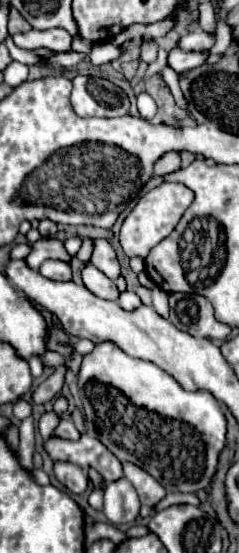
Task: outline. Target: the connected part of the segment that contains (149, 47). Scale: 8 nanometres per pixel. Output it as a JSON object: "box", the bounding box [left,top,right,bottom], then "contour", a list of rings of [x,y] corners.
{"box":[141,39,157,63],"contour":[[[143,39],[141,41],[141,61],[145,63],[151,63],[157,59],[157,43],[153,39]]]}

